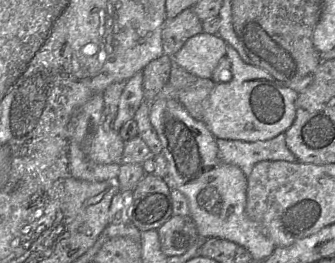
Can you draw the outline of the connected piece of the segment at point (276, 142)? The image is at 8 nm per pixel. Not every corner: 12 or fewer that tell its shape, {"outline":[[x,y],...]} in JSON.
{"outline":[[285,133],[266,141],[216,139],[220,159],[249,176],[262,161],[298,161]]}

